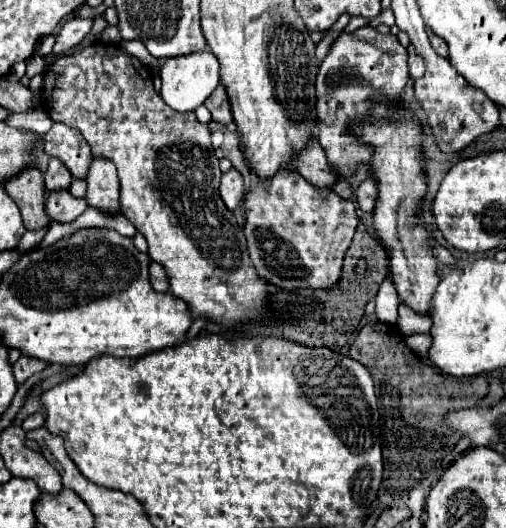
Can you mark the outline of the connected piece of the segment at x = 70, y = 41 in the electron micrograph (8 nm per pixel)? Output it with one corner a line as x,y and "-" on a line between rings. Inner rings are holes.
81,17
69,19
59,31
57,41
55,41
53,49
51,49
51,55
63,55
65,51
79,45
87,37
91,27
93,27
93,17
89,17
89,19
81,19

